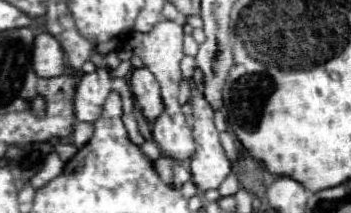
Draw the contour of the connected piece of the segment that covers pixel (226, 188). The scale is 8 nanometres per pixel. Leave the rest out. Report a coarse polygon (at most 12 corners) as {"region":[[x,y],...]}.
{"region":[[237,172],[225,178],[219,186],[221,196],[235,196],[239,188]]}

